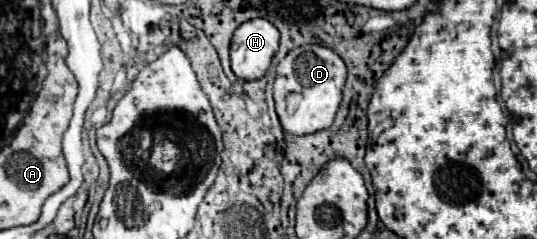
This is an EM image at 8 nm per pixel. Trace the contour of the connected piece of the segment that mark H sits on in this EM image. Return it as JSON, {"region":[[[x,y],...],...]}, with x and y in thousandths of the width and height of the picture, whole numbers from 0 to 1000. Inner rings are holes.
{"region":[[[497,79],[449,96],[430,172],[430,289],[456,339],[486,331],[520,205],[520,121]]]}

